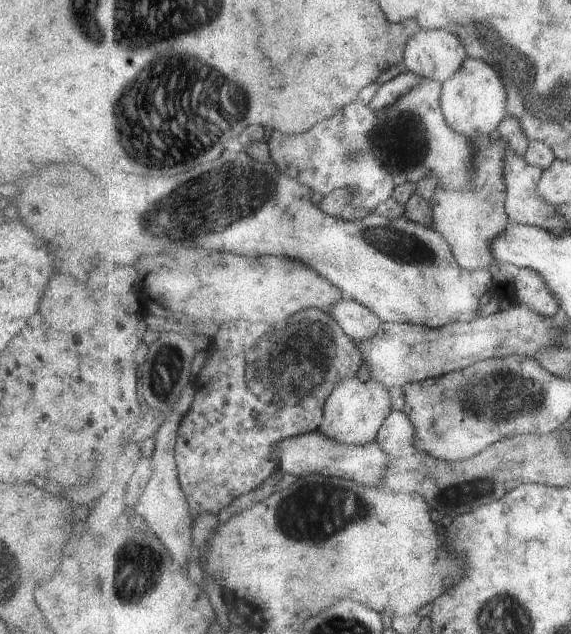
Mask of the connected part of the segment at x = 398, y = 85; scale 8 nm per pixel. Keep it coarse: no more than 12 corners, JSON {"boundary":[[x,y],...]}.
{"boundary":[[404,71],[384,83],[370,106],[378,110],[398,103],[421,77]]}

